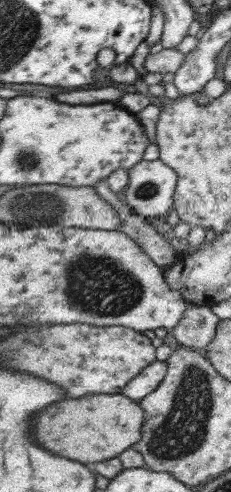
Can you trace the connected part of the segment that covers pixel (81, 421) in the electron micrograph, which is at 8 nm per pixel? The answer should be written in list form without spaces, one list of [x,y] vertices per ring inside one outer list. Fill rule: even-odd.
[[[90,394],[80,399],[58,401],[46,407],[34,425],[38,443],[46,449],[82,463],[100,463],[140,443],[146,410],[124,394]]]

